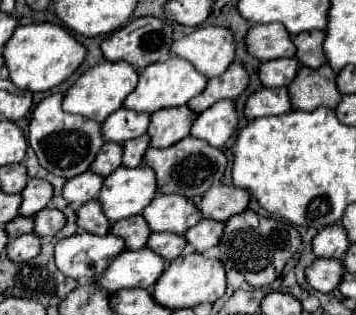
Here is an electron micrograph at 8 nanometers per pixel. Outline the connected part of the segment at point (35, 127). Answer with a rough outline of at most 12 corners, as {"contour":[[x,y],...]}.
{"contour":[[36,105],[28,143],[44,169],[72,179],[104,141],[100,123],[62,111]]}

